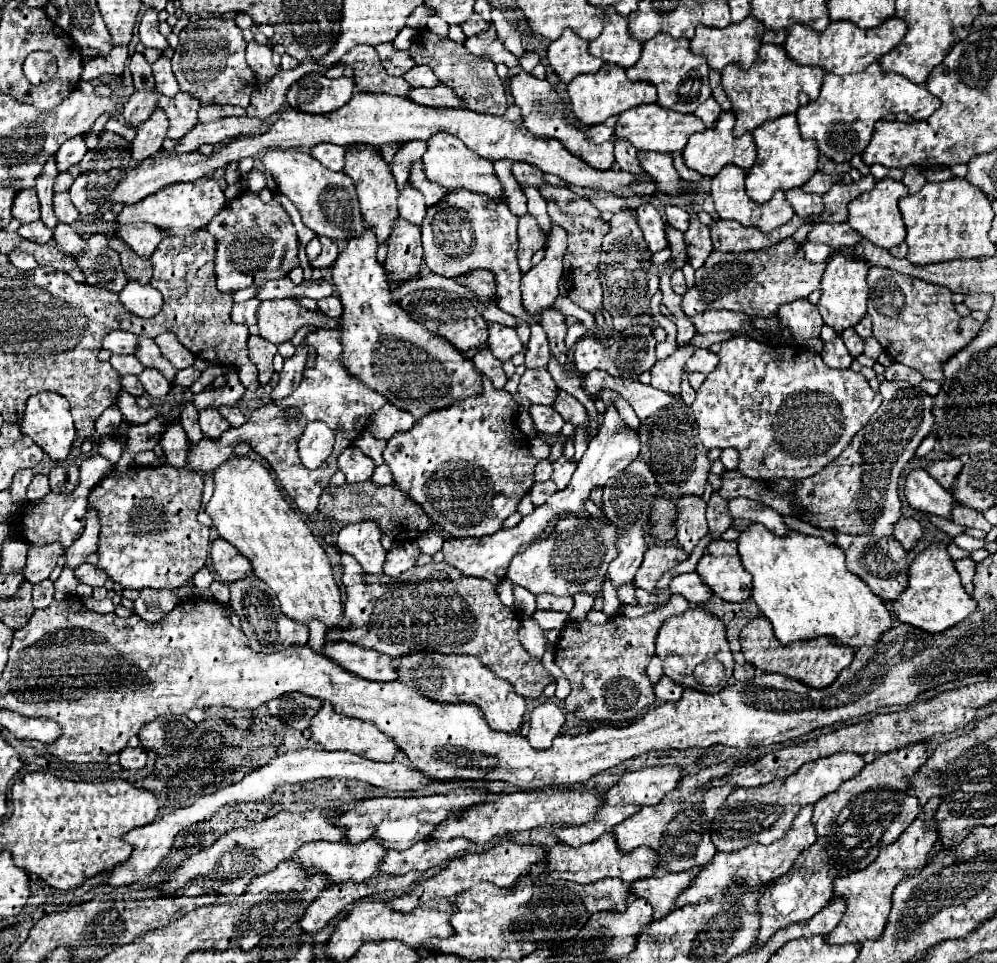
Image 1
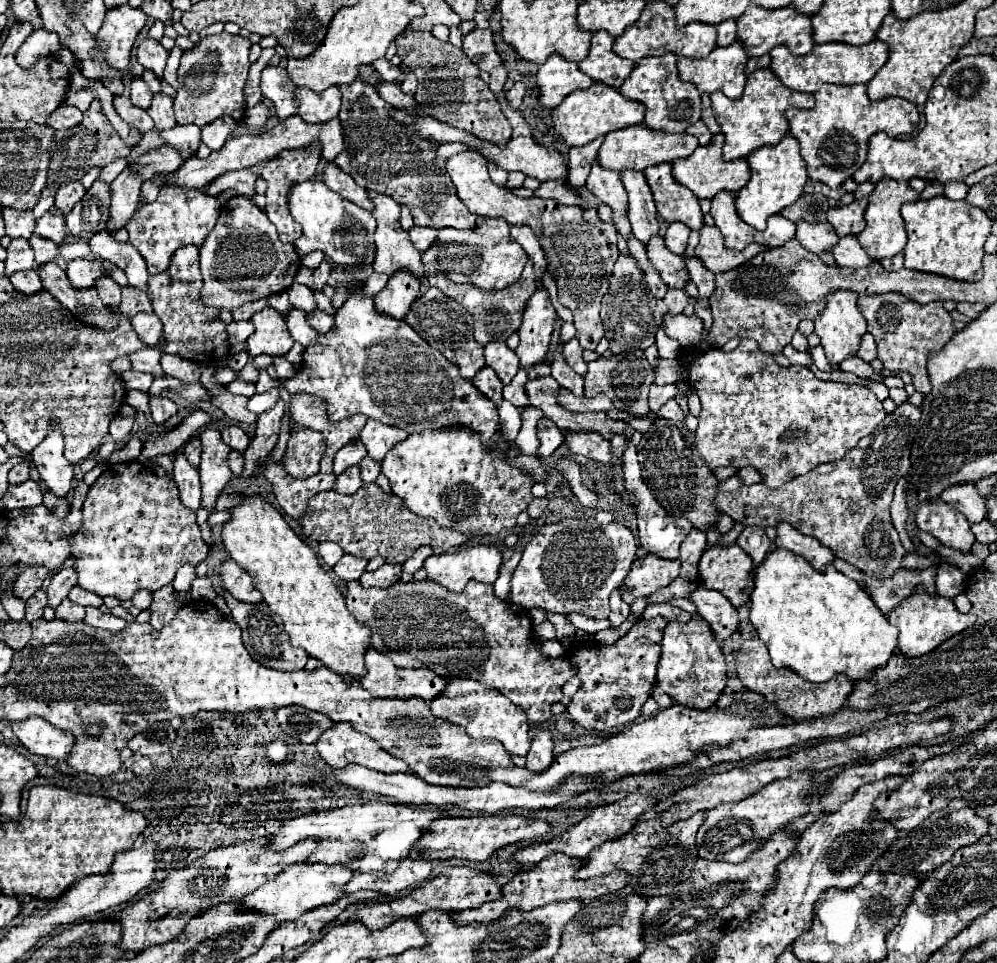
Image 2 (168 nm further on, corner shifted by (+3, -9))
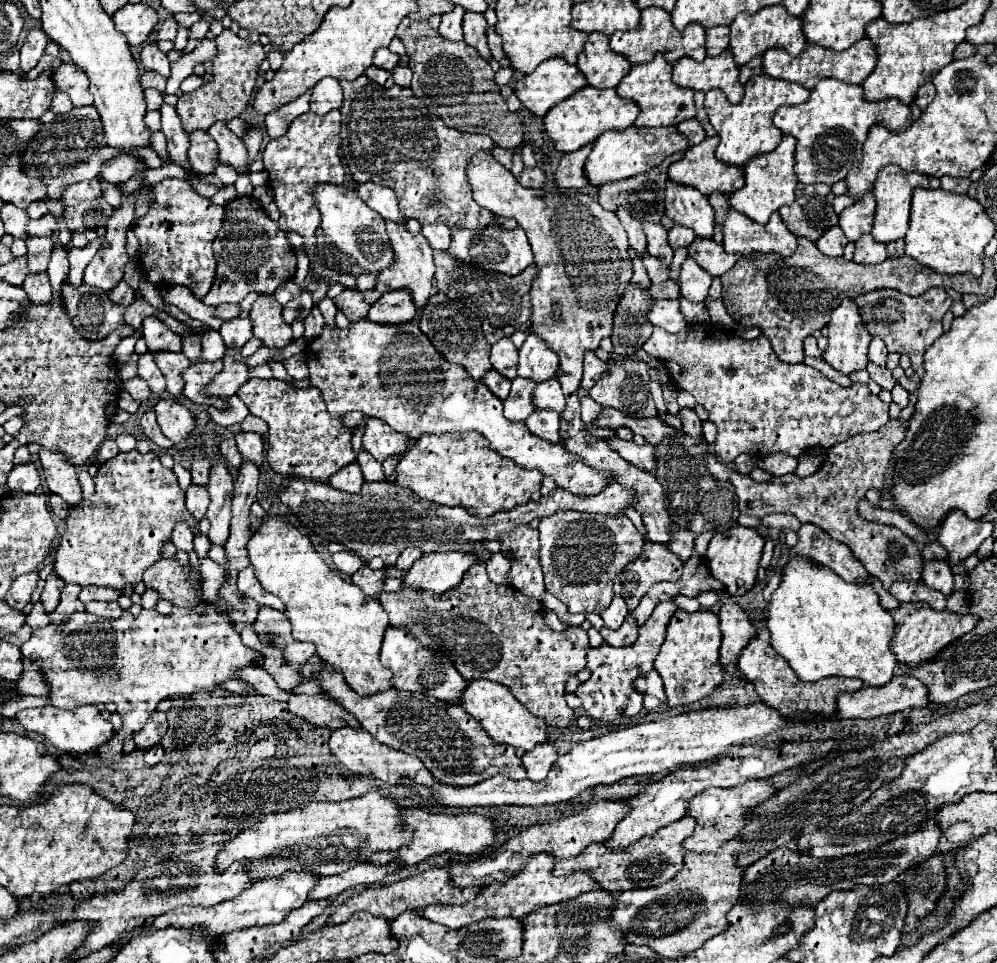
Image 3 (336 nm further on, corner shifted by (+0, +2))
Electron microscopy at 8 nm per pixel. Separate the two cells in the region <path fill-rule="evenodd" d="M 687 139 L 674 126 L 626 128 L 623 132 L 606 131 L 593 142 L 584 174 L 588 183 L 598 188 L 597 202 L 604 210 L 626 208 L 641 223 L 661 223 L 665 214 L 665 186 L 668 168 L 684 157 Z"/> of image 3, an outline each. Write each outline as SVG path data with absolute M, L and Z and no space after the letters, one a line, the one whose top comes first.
M632 125L623 132L606 131L593 142L592 151L584 164L584 174L588 183L599 189L603 184L649 172L650 169L662 163L667 156L685 149L687 149L687 139L674 126L636 128Z
M685 151L667 156L662 163L655 166L643 174L638 174L634 177L611 182L610 184L603 184L599 187L597 194L597 202L604 208L604 210L616 212L618 208L626 208L632 217L639 220L641 223L661 223L665 214L665 186L668 181L668 168L673 162L682 160Z

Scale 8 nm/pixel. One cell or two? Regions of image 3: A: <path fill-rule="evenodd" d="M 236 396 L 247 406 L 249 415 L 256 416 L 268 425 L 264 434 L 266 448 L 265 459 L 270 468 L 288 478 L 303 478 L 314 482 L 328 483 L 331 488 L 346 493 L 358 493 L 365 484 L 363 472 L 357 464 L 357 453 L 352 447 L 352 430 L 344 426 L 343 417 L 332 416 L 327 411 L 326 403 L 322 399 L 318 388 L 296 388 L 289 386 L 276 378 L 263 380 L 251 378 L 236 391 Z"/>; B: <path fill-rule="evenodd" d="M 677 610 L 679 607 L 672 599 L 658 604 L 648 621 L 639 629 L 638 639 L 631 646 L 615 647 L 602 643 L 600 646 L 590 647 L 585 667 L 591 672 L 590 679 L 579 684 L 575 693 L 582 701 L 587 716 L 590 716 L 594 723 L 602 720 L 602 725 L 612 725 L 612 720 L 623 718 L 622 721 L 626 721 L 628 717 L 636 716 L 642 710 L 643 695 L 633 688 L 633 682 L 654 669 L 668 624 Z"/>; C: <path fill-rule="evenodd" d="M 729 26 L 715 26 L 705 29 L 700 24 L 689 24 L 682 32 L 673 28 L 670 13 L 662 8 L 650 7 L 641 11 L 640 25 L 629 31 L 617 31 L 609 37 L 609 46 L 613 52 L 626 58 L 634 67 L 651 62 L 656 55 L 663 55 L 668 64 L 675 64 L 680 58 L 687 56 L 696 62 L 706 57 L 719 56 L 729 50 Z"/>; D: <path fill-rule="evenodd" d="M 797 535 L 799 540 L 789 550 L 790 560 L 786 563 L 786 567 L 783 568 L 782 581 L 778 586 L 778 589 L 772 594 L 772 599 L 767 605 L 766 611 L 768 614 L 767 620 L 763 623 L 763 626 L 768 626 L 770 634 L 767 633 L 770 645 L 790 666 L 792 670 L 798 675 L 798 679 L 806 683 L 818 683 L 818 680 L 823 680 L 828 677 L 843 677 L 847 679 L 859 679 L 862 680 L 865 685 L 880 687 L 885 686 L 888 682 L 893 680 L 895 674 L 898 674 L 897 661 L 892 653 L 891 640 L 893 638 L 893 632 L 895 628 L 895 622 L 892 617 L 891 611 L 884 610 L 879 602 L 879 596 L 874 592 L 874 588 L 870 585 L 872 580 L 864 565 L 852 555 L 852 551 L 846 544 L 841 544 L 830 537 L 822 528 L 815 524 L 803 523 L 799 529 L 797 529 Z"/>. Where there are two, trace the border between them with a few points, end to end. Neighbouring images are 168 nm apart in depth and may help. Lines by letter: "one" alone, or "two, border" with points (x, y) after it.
A: two, border (356, 462), (353, 461), (341, 467), (327, 482)
B: one
C: two, border (706, 29), (704, 45), (707, 56)
D: two, border (790, 559), (793, 557), (810, 558), (825, 567), (829, 567), (846, 581), (869, 584)

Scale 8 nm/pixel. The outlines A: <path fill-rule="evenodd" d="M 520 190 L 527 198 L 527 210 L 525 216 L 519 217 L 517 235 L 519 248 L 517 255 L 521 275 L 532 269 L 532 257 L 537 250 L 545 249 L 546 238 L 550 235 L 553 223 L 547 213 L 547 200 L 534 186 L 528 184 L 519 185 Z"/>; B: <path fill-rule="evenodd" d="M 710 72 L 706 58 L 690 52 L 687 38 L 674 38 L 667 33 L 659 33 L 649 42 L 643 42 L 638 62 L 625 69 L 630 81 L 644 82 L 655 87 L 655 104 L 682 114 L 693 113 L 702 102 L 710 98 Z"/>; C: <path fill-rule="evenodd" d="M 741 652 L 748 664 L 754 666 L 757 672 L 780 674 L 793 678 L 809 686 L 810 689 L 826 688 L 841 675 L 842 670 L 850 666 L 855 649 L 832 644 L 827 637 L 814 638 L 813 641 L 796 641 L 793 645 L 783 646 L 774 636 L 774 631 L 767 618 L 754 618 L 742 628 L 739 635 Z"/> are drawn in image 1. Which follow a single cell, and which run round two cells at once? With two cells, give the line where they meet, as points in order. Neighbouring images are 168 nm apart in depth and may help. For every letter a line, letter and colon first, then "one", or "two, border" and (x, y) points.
A: two, border (526, 213), (535, 220), (545, 238)
B: one
C: one

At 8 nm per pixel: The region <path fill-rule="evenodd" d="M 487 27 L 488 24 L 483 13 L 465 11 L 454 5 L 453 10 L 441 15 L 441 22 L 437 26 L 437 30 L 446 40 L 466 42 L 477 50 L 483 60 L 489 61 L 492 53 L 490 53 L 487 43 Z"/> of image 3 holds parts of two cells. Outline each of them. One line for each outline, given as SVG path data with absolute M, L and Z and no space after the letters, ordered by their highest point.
M454 5L454 9L450 12L441 15L440 25L437 26L440 35L451 42L463 41L462 22L464 15L465 10L457 5Z
M465 11L462 22L463 42L476 49L483 60L489 61L492 53L487 43L487 27L483 13Z

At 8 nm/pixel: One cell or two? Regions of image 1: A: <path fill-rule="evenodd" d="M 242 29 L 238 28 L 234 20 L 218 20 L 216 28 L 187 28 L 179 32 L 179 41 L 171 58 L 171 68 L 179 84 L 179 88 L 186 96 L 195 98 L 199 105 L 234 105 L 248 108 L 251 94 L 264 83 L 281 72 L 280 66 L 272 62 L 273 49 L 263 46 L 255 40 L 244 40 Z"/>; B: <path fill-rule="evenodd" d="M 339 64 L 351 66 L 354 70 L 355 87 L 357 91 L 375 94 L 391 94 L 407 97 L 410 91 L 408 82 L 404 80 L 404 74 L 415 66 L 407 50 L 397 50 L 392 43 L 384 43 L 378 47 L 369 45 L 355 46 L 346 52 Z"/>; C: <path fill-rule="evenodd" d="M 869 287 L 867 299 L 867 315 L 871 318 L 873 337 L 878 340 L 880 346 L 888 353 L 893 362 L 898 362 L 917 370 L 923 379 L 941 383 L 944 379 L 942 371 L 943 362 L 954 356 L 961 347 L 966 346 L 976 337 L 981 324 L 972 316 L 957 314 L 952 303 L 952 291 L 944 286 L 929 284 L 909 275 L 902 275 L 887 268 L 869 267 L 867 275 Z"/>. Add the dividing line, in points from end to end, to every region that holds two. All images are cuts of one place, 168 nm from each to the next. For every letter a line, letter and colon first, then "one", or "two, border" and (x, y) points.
A: two, border (247, 43), (244, 51), (247, 65), (259, 82)
B: two, border (375, 47), (377, 57), (383, 67), (391, 75), (403, 77)
C: one

